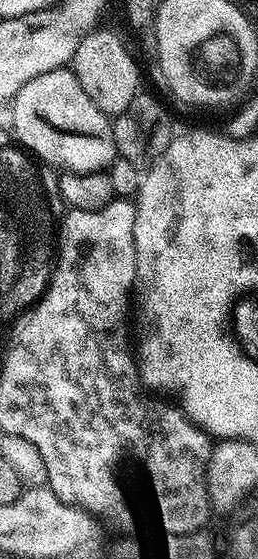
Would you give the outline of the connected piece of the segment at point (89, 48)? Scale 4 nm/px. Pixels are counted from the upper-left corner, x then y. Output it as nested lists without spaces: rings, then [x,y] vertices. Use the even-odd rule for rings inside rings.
[[[104,26],[81,38],[75,50],[71,69],[92,103],[110,116],[122,114],[140,89],[139,70],[124,42]]]

